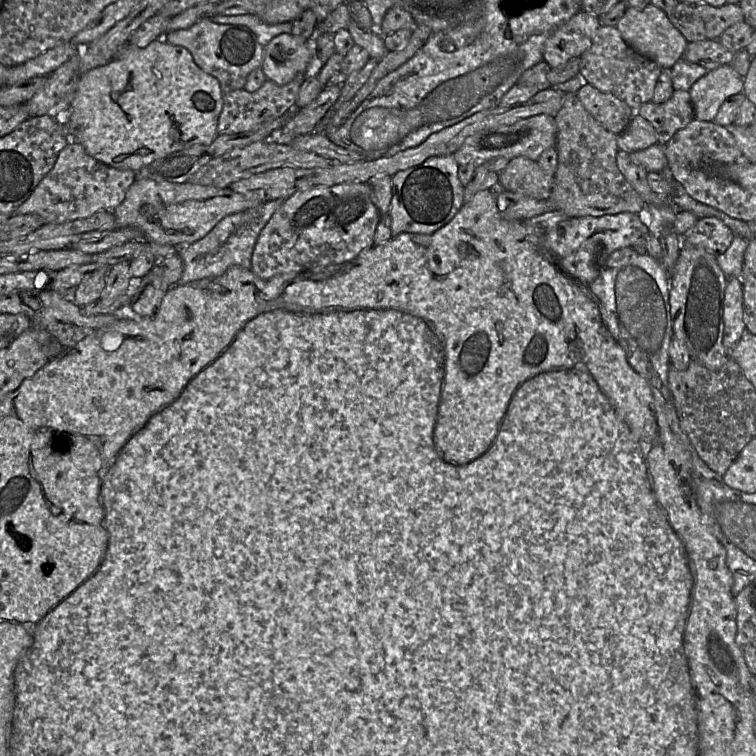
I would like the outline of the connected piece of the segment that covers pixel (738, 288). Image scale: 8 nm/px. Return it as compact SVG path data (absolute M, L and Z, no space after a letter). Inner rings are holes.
M728 277L724 295L723 344L728 351L746 330L744 322L743 288L738 277Z

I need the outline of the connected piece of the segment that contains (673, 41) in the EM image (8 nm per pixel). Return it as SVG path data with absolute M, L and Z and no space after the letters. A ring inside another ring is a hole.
M652 3L643 9L627 8L617 24L622 38L636 52L652 60L662 69L670 69L682 58L688 41L671 23L667 14Z

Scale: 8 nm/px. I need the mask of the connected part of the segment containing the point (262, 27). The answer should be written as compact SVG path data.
M215 15L210 18L214 23L245 26L250 29L257 37L258 42L265 47L274 37L280 34L291 34L292 22L284 22L279 24L267 24L263 22L257 15Z

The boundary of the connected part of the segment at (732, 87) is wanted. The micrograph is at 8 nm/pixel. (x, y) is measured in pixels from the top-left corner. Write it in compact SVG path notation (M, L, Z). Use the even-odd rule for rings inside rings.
M729 64L708 71L690 89L695 118L713 121L724 101L743 87L744 78Z

